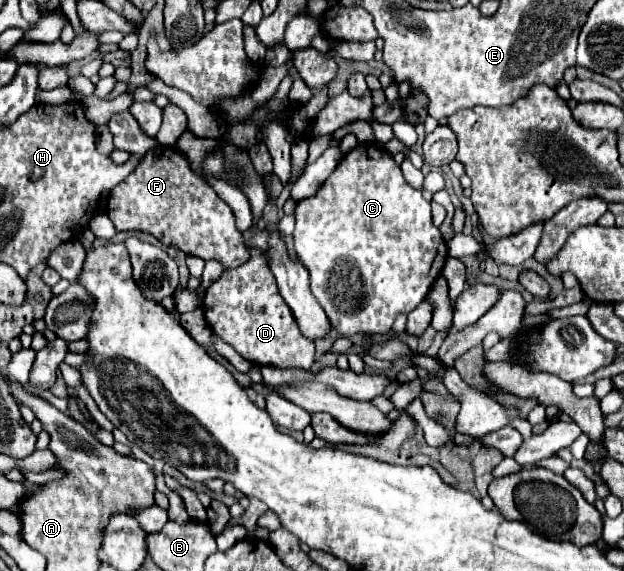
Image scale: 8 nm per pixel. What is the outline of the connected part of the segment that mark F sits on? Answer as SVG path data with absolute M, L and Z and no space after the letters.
M156 146L148 150L138 162L138 166L120 182L120 186L116 186L116 190L110 192L106 212L118 232L134 232L134 230L148 232L156 236L164 246L174 246L186 254L200 256L204 260L218 260L224 268L242 266L244 262L250 260L250 250L236 228L234 212L214 192L214 188L208 182L204 182L192 172L190 162L176 148Z

